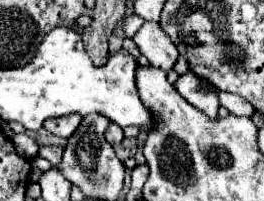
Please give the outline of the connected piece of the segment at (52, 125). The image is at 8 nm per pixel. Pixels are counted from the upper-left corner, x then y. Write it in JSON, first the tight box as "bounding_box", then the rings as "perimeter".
{"bounding_box":[43,115,81,139],"perimeter":[[[65,115],[65,117],[57,117],[57,119],[47,119],[43,123],[43,127],[49,133],[67,139],[73,135],[73,131],[79,127],[79,123],[81,123],[81,115]]]}

